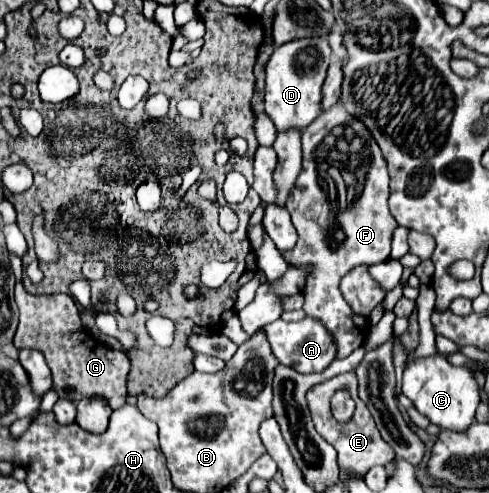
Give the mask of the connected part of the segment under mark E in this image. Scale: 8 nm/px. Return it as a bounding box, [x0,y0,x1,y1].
[307,373,395,475]

